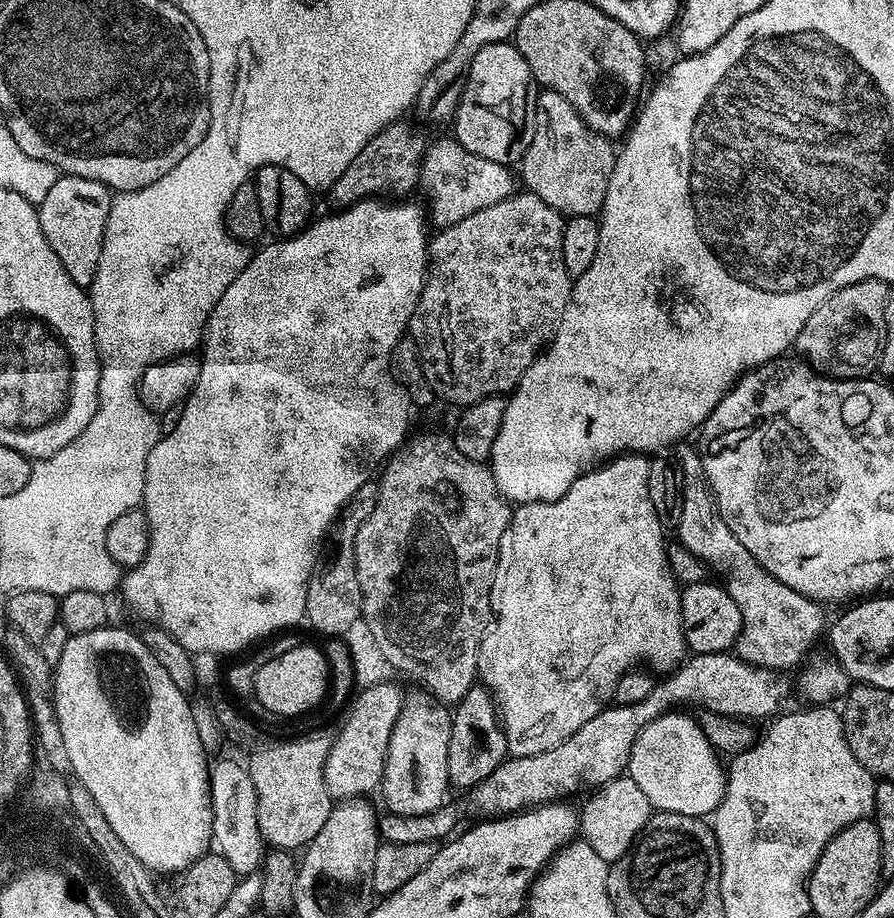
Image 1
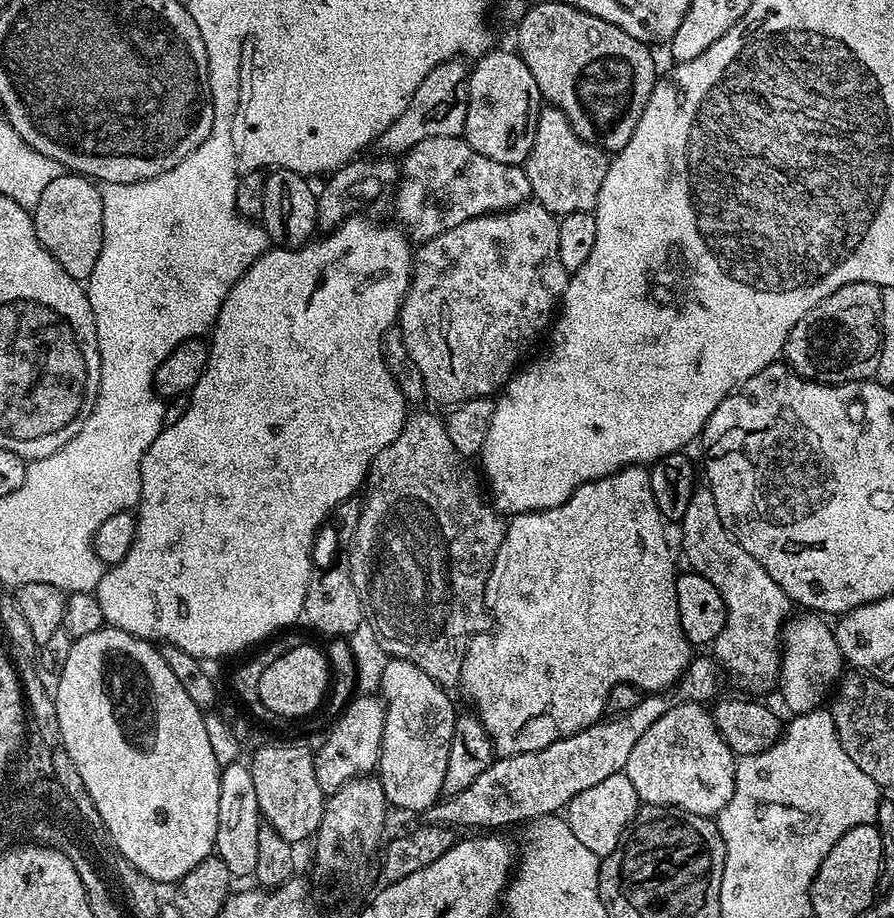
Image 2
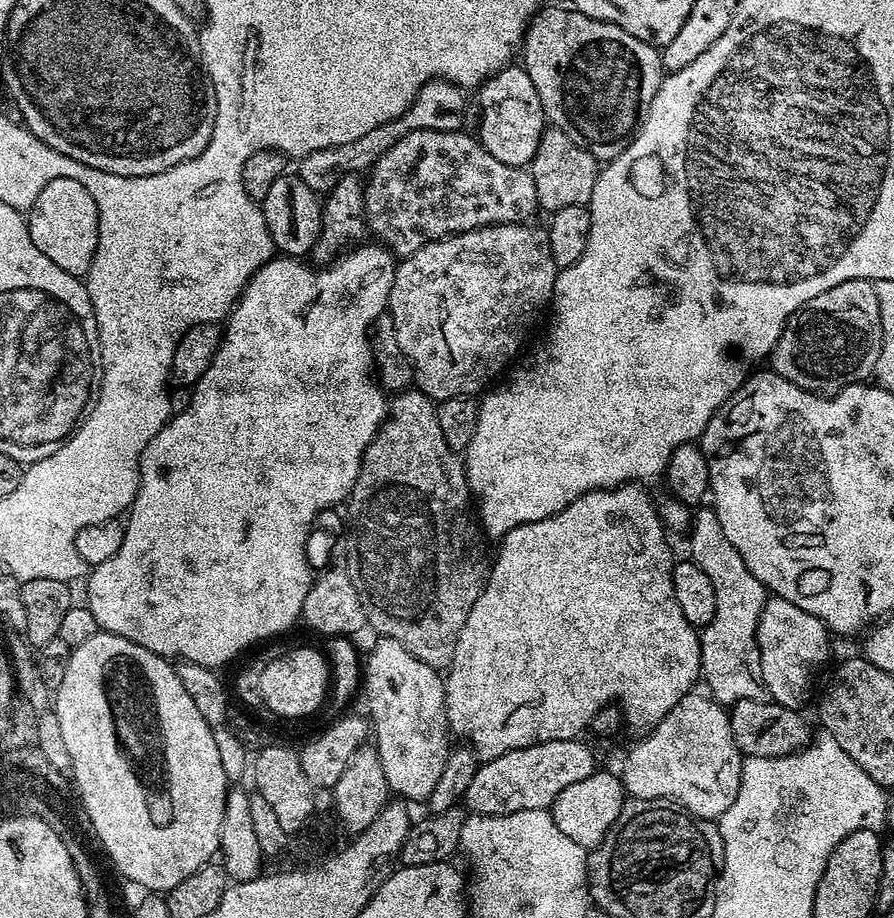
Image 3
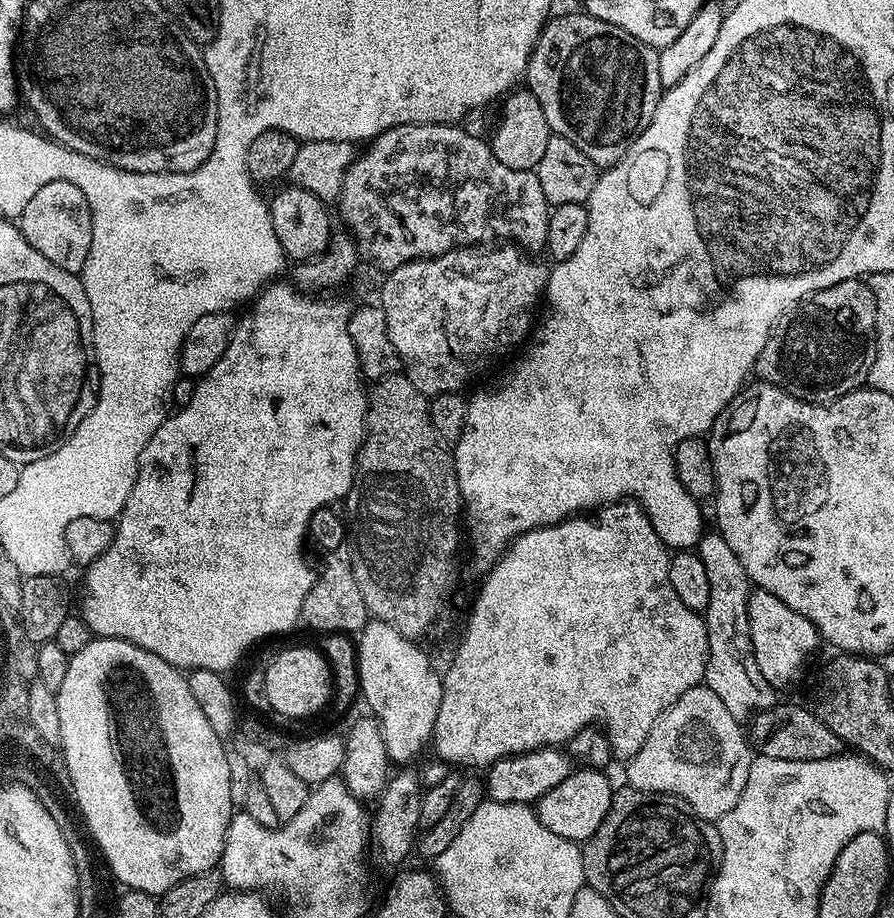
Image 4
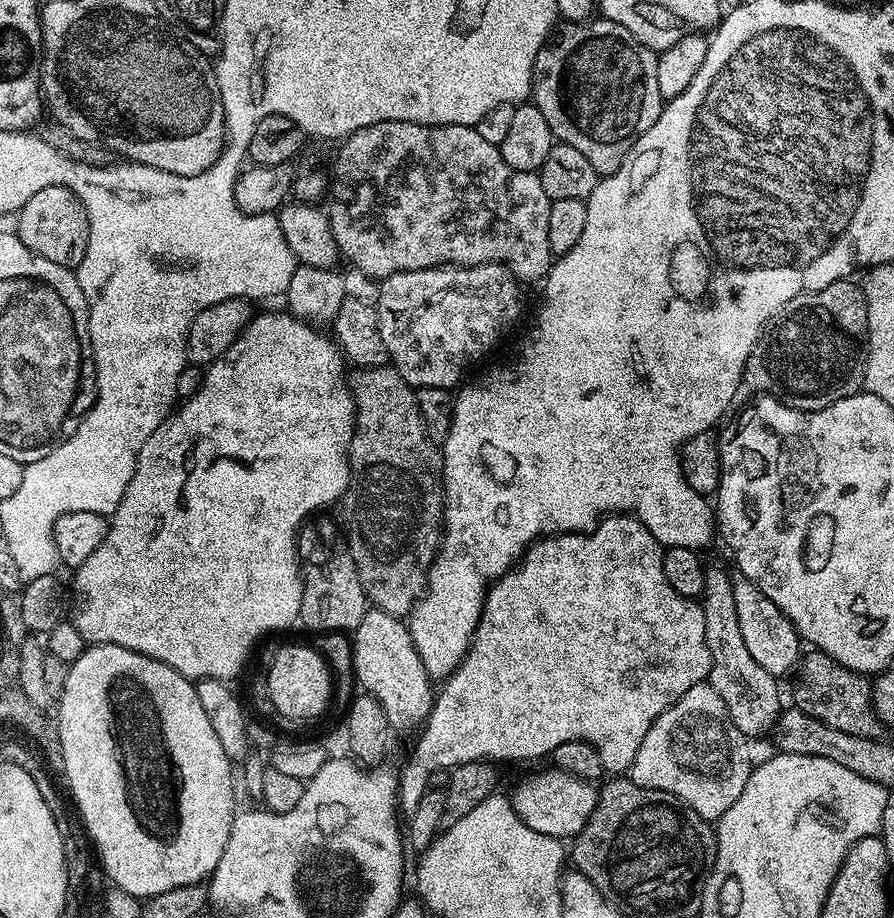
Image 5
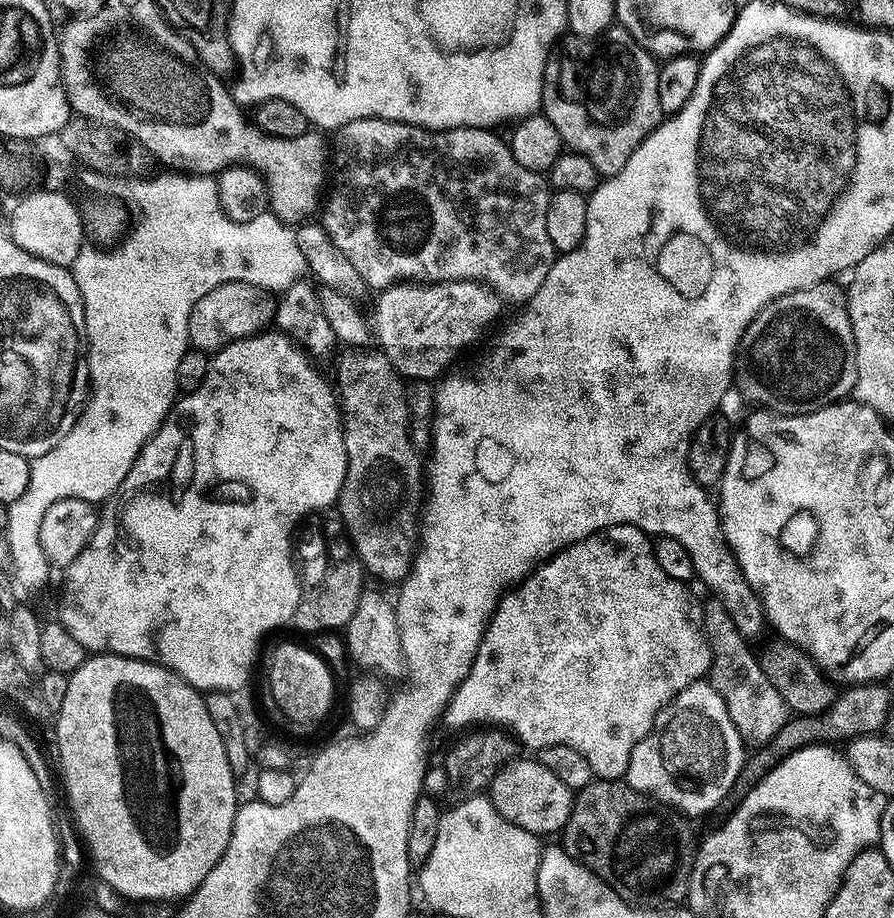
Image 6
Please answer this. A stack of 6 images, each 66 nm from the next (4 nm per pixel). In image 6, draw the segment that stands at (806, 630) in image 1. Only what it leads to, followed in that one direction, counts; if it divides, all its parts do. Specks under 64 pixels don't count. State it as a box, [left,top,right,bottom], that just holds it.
[703,602,790,746]

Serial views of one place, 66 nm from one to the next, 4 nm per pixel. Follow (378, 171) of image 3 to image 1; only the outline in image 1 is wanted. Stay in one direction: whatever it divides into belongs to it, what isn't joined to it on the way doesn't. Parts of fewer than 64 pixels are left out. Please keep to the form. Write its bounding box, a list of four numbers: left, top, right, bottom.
[419,138,518,228]

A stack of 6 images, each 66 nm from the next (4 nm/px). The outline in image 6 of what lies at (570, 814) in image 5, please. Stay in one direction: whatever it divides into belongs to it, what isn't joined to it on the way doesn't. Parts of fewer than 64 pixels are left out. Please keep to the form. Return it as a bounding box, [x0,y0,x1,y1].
[490,758,574,838]

